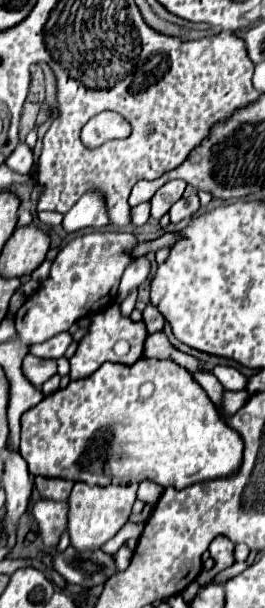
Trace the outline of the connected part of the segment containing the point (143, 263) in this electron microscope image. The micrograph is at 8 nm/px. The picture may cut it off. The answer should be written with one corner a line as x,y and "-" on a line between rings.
135,258
135,260
125,268
125,274
123,274
121,286
119,286
119,294
117,294
117,302
121,302
121,300
129,294
129,290
139,288
139,286
147,280
149,272
151,272
149,260
147,260
147,258

